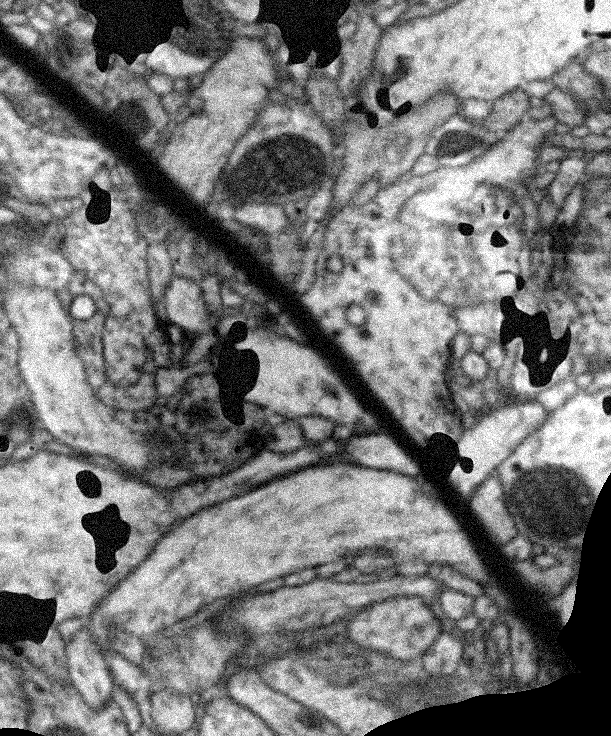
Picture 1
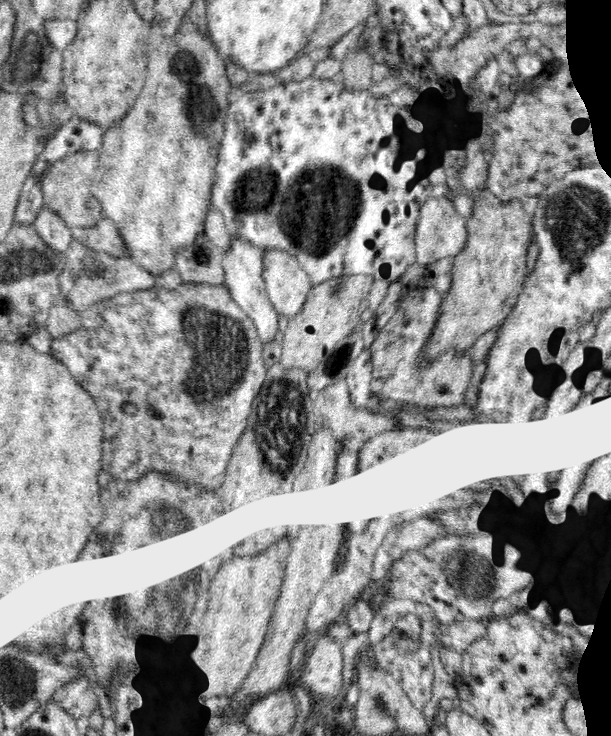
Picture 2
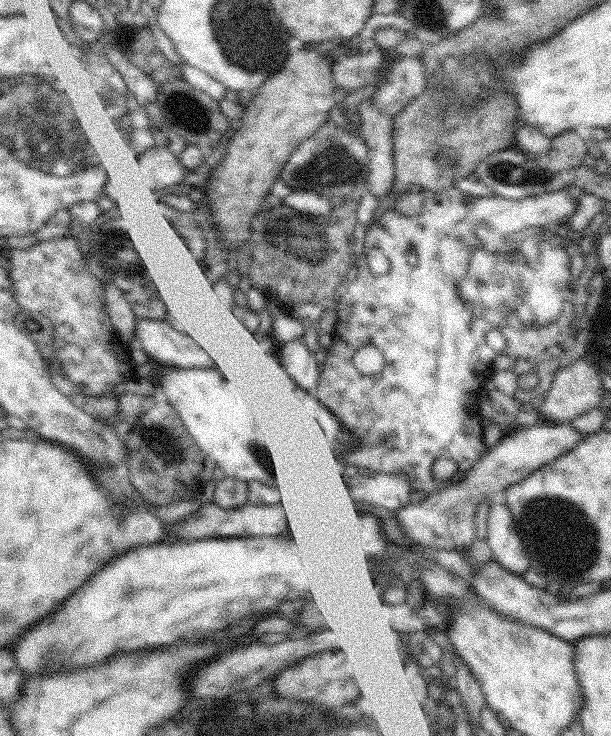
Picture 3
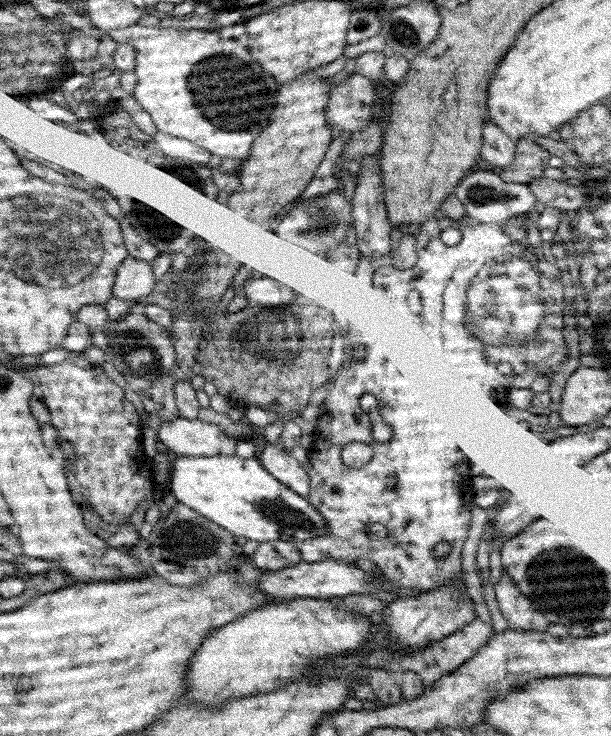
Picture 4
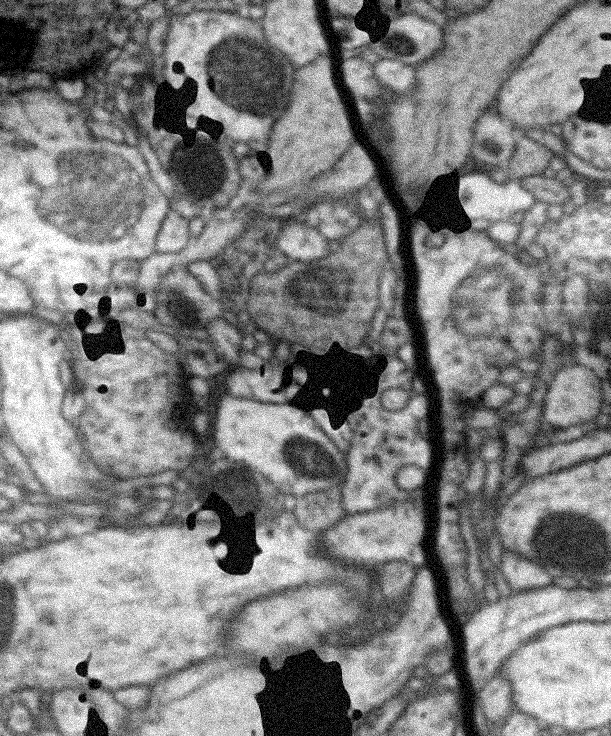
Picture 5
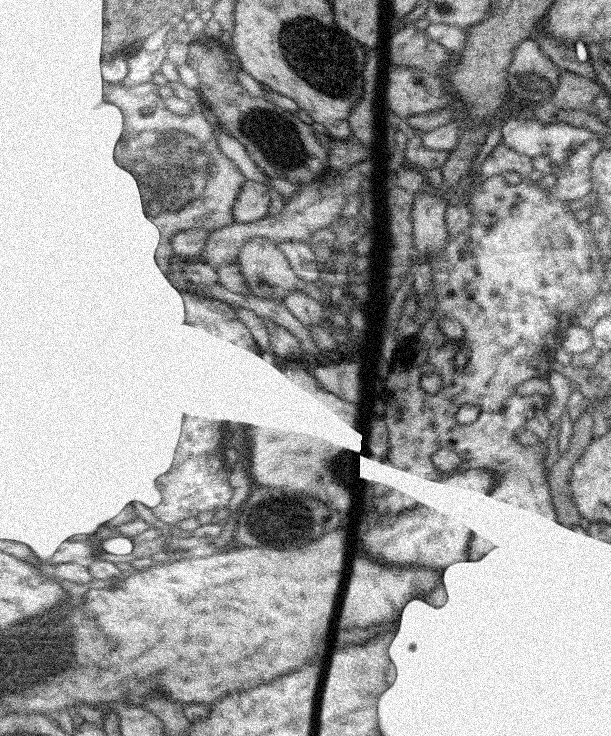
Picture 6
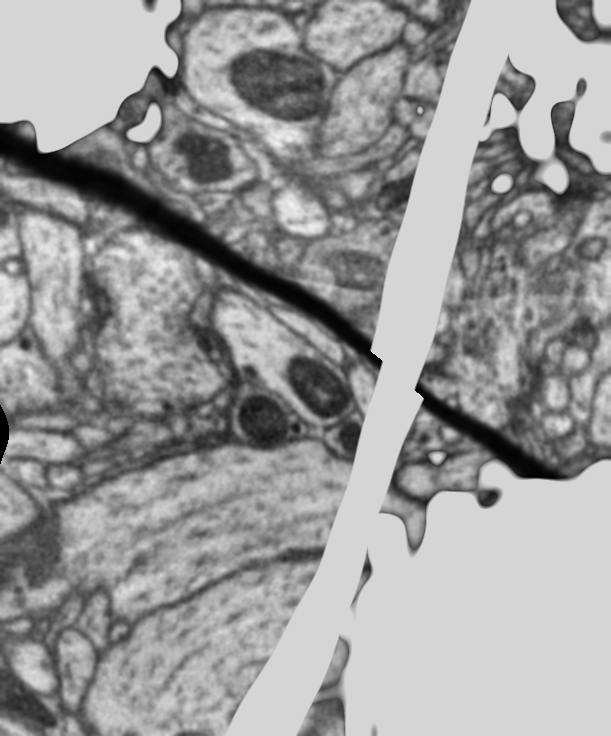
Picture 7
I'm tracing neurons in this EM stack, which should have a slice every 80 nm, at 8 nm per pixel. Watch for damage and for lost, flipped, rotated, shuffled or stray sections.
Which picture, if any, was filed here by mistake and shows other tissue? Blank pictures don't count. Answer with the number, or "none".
2

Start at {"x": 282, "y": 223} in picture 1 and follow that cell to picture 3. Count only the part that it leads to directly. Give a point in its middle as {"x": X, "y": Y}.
{"x": 304, "y": 201}

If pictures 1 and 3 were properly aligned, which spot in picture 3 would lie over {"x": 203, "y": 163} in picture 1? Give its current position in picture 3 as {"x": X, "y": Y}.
{"x": 262, "y": 160}

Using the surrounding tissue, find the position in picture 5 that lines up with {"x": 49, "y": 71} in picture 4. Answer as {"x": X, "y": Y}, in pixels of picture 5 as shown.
{"x": 86, "y": 50}

